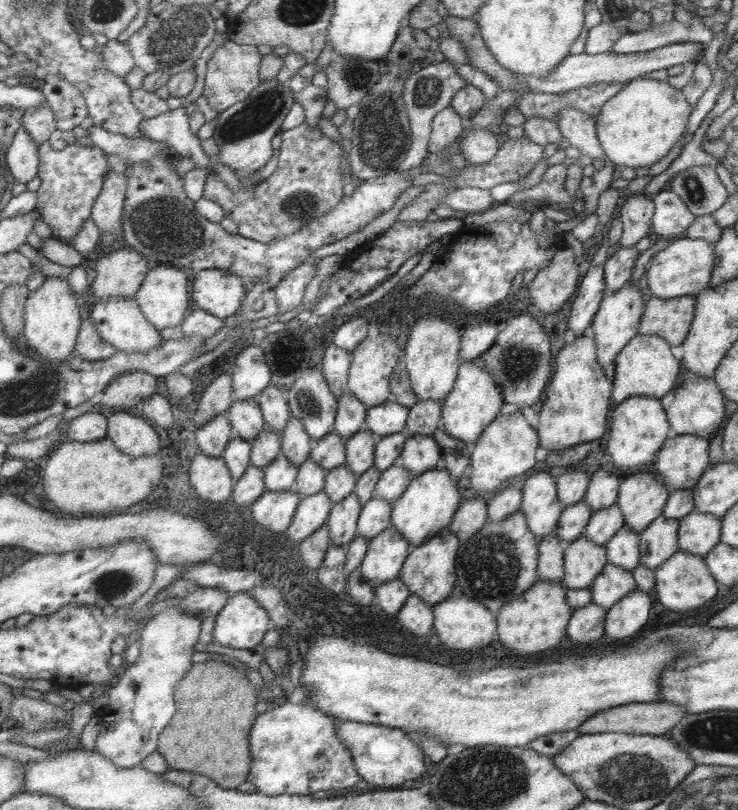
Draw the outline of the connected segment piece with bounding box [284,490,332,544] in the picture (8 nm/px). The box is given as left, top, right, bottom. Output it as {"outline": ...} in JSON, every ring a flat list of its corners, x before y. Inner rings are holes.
{"outline":[[322,490,304,496,297,505,291,524,284,530,287,538,299,544,302,538,326,524,331,508,332,502]]}

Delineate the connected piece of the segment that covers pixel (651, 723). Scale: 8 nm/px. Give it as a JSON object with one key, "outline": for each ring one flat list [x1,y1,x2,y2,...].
{"outline":[[670,702,629,703,596,712,584,720,576,731,578,734,623,732,659,736,683,716,685,711]]}

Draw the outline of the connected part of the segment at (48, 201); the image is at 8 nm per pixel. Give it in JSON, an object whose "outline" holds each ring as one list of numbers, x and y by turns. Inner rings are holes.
{"outline":[[48,141,39,145,39,168,37,176,40,178,40,185,36,190,35,209,41,213,41,220,54,230,53,238,71,246,65,240,73,238,82,223,90,217,93,201,98,190,101,189,101,184,103,184,102,174,108,168,104,151,95,146,83,147,82,145,75,145,73,143,72,145,67,144,61,151,53,151,49,147]]}

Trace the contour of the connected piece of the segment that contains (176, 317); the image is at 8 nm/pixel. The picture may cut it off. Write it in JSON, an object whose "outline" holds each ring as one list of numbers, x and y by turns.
{"outline":[[173,265,149,268,134,294,143,316,157,329,179,326,187,306,185,274]]}

